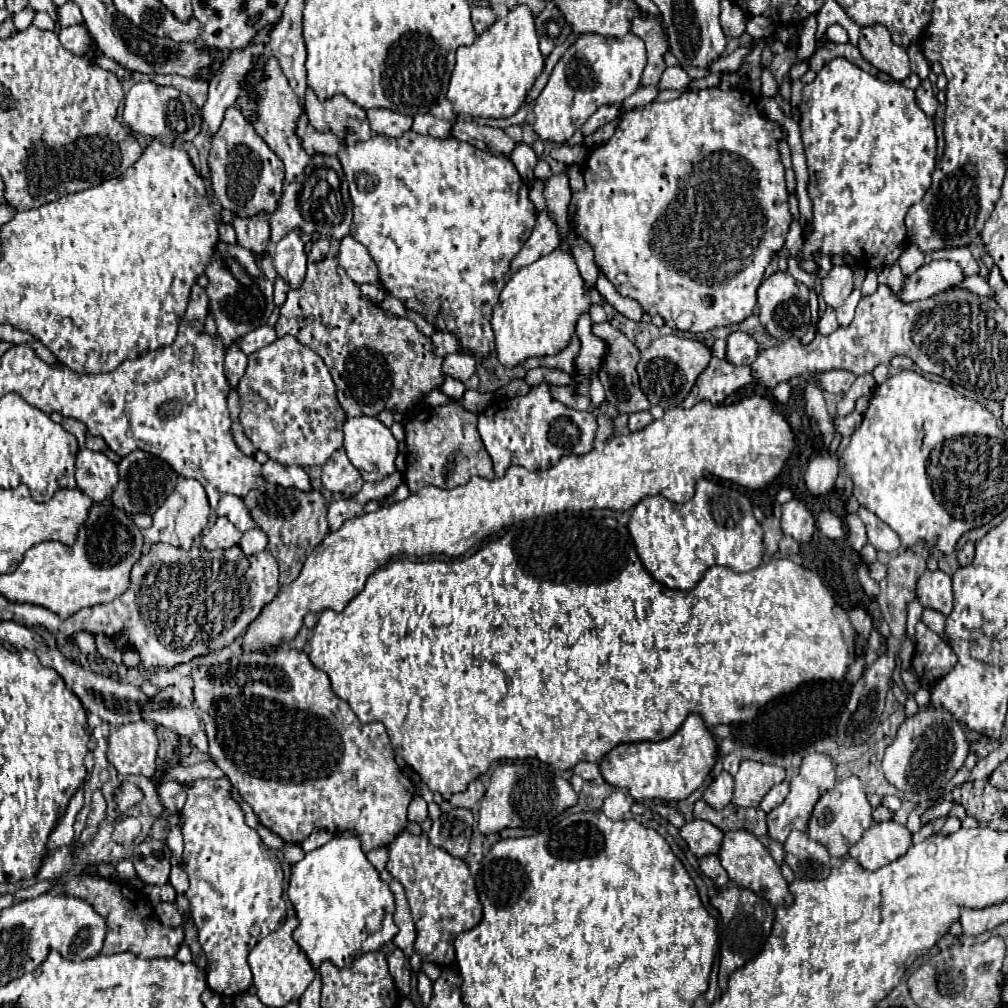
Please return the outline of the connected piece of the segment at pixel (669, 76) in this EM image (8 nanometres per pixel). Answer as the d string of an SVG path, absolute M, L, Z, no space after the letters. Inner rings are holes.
M668 67L658 83L660 89L684 89L688 83L682 83L682 67Z

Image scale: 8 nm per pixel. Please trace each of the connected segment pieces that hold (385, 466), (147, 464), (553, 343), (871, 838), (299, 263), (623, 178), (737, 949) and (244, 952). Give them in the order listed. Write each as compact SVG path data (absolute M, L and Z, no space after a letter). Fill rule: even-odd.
M352 417L344 423L344 449L352 465L360 471L362 479L368 483L378 483L386 479L390 473L396 471L394 461L398 455L398 441L394 439L392 431L382 425L376 417Z
M132 451L130 455L126 455L120 465L120 483L116 487L116 491L112 493L112 501L116 507L124 509L128 515L132 513L148 513L152 515L160 503L164 503L164 499L174 491L176 485L176 471L172 471L172 467L168 463L164 463L162 459L146 453L146 451Z
M562 249L518 269L504 285L500 301L492 313L498 361L504 367L516 367L530 357L560 353L574 335L576 319L586 313L592 303L604 303L604 299L596 289L584 291L584 281L574 257Z
M882 821L872 825L862 839L850 847L848 857L856 859L864 869L876 871L908 851L912 835L896 821Z
M288 231L274 247L274 267L280 277L284 277L290 287L300 287L306 275L306 253L300 239L300 231Z
M708 87L702 91L684 91L682 97L674 101L652 101L644 105L642 109L626 111L614 131L614 135L596 147L582 165L584 175L584 189L578 193L572 193L572 201L568 207L568 219L580 239L584 239L592 251L594 251L594 263L596 267L606 275L606 279L616 287L616 291L622 297L630 297L640 303L644 313L648 315L662 315L668 327L676 327L680 331L690 333L704 333L714 327L728 327L742 323L746 317L750 317L756 309L758 301L758 287L762 283L764 269L770 265L772 257L780 253L780 249L786 243L786 235L792 223L790 207L788 207L788 189L784 181L784 165L780 161L778 143L786 139L786 133L780 123L764 119L756 103L750 95L728 89L722 91L720 87ZM678 319L688 319L686 325L678 323Z
M728 887L728 889L720 891L718 895L714 895L710 899L710 903L712 903L712 907L716 907L720 911L720 921L722 921L718 985L724 991L728 975L762 951L762 947L770 935L770 929L772 929L774 909L766 901L762 901L756 893L752 893L748 889L738 889L738 887Z
M226 777L222 779L198 779L186 783L186 805L182 809L182 835L184 835L184 855L182 869L190 877L190 889L186 897L190 899L192 917L198 927L200 945L208 959L208 987L218 995L240 995L252 985L252 971L248 967L250 949L268 933L276 931L286 917L286 903L282 899L282 867L272 849L268 849L258 837L256 829L244 823L242 807L232 799L232 785Z

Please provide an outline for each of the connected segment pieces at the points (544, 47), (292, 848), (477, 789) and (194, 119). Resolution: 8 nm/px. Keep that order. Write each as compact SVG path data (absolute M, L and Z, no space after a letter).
M548 3L546 9L536 17L536 33L540 39L540 51L544 57L548 57L552 49L562 45L572 33L572 25L564 19L562 11L554 3Z
M288 843L288 845L284 847L284 859L286 859L286 863L294 865L294 863L298 863L302 857L304 857L304 851L302 851L298 845Z
M476 779L474 783L468 785L468 789L464 793L454 793L450 799L452 807L464 807L464 809L472 809L482 797L484 797L484 785Z
M142 81L136 83L128 95L126 95L126 103L124 103L124 123L138 133L150 135L150 137L160 137L164 141L192 141L202 127L202 117L196 111L194 103L190 101L188 95L184 95L182 91L178 91L176 87L162 87L156 85L152 81Z

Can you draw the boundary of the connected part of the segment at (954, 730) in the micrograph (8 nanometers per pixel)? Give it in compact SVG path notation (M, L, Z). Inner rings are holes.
M928 703L898 727L894 741L884 753L882 769L894 787L926 795L938 791L956 775L956 771L964 765L968 751L970 743L964 735L962 725L952 717L952 713L944 707L932 707Z

